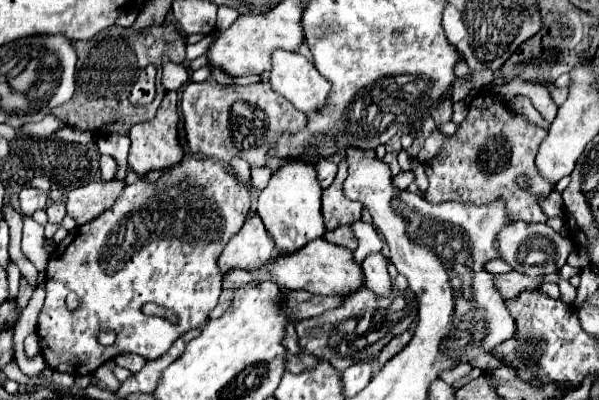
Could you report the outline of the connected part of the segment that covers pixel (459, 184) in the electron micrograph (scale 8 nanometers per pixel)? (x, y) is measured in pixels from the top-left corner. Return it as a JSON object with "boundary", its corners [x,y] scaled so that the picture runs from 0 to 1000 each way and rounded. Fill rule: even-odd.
{"boundary":[[[811,223],[785,258],[781,293],[768,313],[765,333],[748,348],[741,373],[715,398],[711,438],[718,468],[708,493],[718,508],[738,503],[768,503],[768,508],[815,508],[828,493],[841,493],[855,548],[881,558],[912,558],[912,538],[898,498],[912,498],[922,483],[922,463],[912,458],[891,413],[895,373],[908,353],[912,328],[885,313],[871,293],[858,293],[841,258],[828,253],[825,238]],[[865,443],[878,443],[881,468],[865,463]]]}

